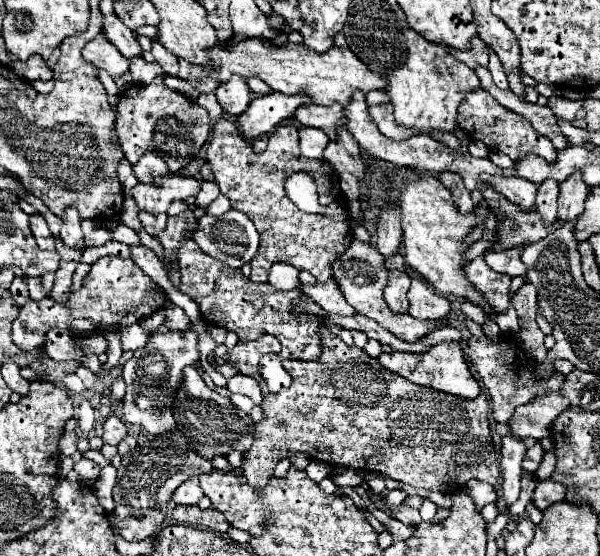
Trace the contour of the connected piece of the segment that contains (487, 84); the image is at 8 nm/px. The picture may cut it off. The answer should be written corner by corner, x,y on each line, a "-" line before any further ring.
479,66
475,72
477,72
479,80
481,80
481,88
483,88
485,92
489,92
501,106
509,108
511,112
517,112
517,114
525,116
525,118
533,124
533,128
537,128
537,132
545,134
545,136
553,142
553,146
555,146
557,150
565,150
567,138
561,134
561,130
559,130
559,126
557,126
557,118
555,118
555,114
551,112
551,108
517,100
517,96
513,96
511,90
509,90
509,92
501,92
501,90
493,84
492,76
489,76
489,70
483,68
483,66

